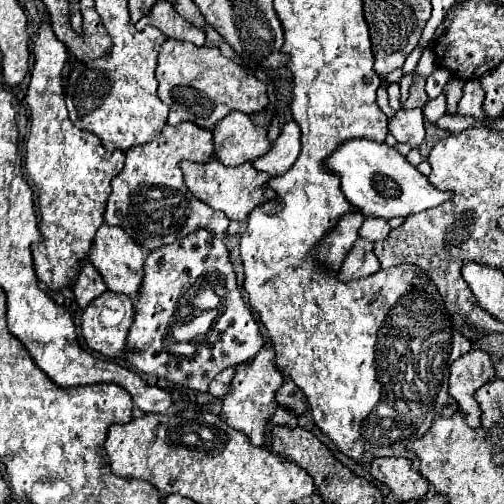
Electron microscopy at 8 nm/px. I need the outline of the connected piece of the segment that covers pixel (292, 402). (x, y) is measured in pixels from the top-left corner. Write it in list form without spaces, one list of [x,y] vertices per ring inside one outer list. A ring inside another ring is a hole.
[[[285,378],[283,384],[281,384],[281,388],[279,388],[279,391],[275,395],[275,402],[279,406],[289,408],[291,412],[295,412],[299,416],[301,412],[305,412],[305,402],[303,402],[301,390],[297,388],[297,392],[295,392],[295,388],[297,388],[295,382],[291,378]]]

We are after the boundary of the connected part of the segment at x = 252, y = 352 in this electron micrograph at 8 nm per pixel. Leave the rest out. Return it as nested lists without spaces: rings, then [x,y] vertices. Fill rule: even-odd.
[[[195,230],[193,234],[187,234],[185,238],[177,238],[175,244],[169,246],[159,246],[157,250],[153,250],[145,264],[143,264],[143,282],[141,282],[141,290],[139,290],[139,300],[137,300],[137,308],[135,308],[135,316],[133,316],[133,324],[129,328],[127,334],[127,350],[125,352],[125,360],[143,374],[149,376],[157,376],[157,378],[165,378],[169,382],[205,392],[209,382],[227,366],[237,366],[241,362],[253,360],[257,356],[257,352],[263,346],[263,336],[259,330],[259,324],[253,316],[253,312],[247,308],[247,304],[243,302],[243,296],[237,288],[237,278],[233,272],[233,264],[229,260],[229,250],[223,244],[221,238],[217,238],[215,234],[209,234],[209,230]],[[211,290],[213,294],[219,296],[219,304],[209,310],[209,328],[207,332],[199,330],[199,342],[195,344],[195,352],[191,356],[181,356],[181,354],[173,354],[169,350],[169,340],[173,338],[173,326],[175,324],[185,324],[191,322],[193,316],[193,308],[197,306],[197,300],[201,298],[203,292]]]

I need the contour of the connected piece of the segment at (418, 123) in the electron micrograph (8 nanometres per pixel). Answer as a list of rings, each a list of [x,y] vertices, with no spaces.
[[[413,108],[413,110],[399,110],[391,120],[389,120],[389,130],[397,138],[397,142],[407,142],[413,148],[419,148],[425,140],[425,120],[423,120],[423,110]]]

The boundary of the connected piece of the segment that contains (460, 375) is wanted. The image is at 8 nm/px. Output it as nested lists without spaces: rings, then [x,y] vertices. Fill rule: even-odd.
[[[473,348],[451,364],[449,394],[457,400],[459,408],[467,414],[467,424],[477,426],[481,420],[481,408],[475,402],[473,394],[485,382],[495,376],[493,362],[489,354],[481,348]]]

